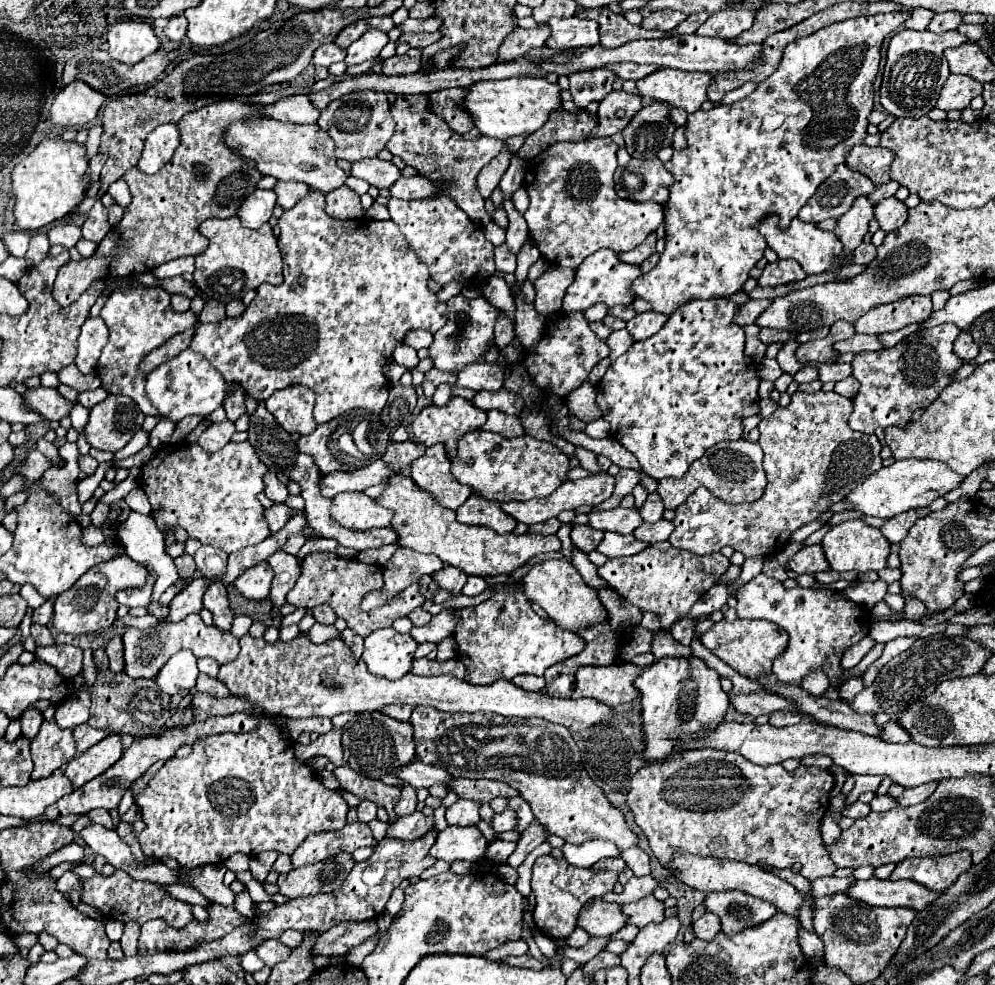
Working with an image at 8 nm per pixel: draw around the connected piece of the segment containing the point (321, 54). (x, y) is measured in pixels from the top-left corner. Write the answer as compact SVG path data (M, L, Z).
M323 44L313 54L313 66L331 66L333 62L341 62L345 58L345 50L335 44Z

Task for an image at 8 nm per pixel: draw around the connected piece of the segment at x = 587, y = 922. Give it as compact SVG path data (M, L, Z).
M597 898L589 910L581 910L577 926L585 928L591 936L613 936L627 926L627 916L619 904L601 902Z

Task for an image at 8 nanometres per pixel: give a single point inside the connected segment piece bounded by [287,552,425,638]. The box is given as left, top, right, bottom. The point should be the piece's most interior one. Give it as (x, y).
(326, 579)

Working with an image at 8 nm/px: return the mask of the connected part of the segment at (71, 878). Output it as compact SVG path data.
M67 871L57 880L57 890L67 893L74 905L80 902L81 878L71 871Z

